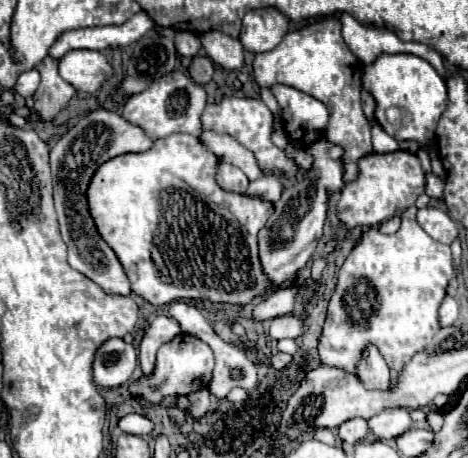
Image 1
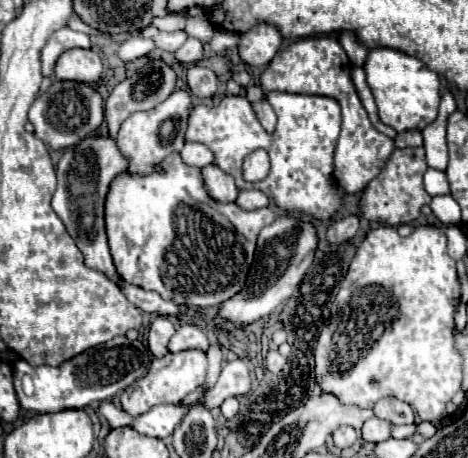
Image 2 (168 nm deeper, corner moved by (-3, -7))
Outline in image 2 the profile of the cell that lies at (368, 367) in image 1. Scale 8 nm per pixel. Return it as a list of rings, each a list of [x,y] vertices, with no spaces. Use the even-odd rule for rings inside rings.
[[[394,397],[380,399],[374,405],[374,413],[376,413],[378,419],[386,419],[394,425],[404,425],[404,423],[414,423],[416,421],[416,417],[412,413],[412,407],[408,403],[402,403],[400,399],[394,399]]]

